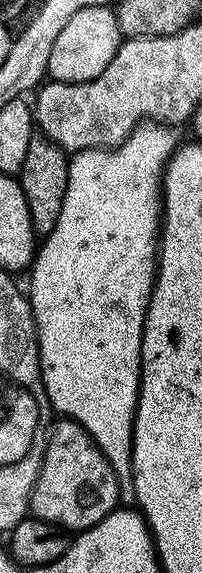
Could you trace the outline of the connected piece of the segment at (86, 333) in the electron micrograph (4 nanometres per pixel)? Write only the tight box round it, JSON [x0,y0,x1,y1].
[27,121,179,504]

